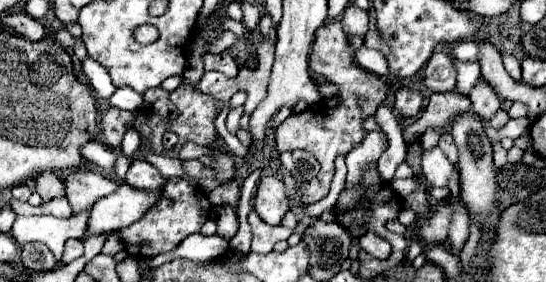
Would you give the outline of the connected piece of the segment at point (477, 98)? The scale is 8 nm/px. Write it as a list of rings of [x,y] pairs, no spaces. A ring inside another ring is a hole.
[[[480,80],[478,86],[472,88],[470,92],[470,100],[472,100],[472,110],[476,116],[480,116],[484,122],[488,122],[490,118],[494,118],[494,114],[500,110],[502,100],[498,98],[498,94],[484,82]]]

